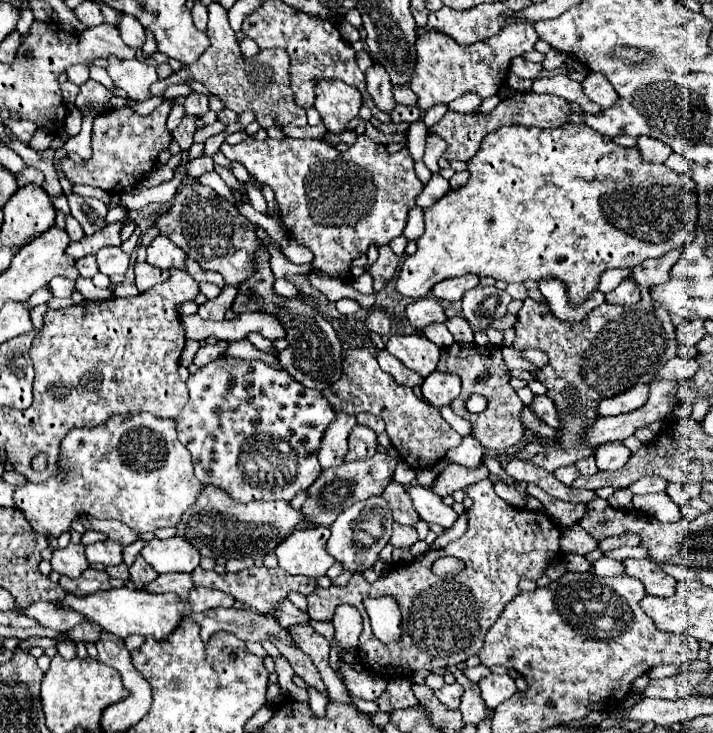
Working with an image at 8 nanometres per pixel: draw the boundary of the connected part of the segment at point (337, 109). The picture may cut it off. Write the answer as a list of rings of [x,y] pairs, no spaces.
[[[320,80],[316,86],[316,110],[322,116],[322,124],[332,134],[346,132],[352,118],[358,116],[362,96],[356,88],[340,80]]]

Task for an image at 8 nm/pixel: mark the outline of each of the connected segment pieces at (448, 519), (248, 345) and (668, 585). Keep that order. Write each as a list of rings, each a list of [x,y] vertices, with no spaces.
[[[412,486],[408,492],[424,522],[436,522],[442,528],[450,528],[458,520],[458,514],[454,512],[454,508],[444,504],[444,500],[432,490],[426,490],[422,486]]]
[[[244,338],[244,340],[240,340],[240,342],[230,342],[228,354],[230,354],[230,356],[238,356],[238,358],[248,358],[248,360],[262,360],[262,362],[268,362],[270,366],[276,366],[276,368],[284,370],[284,368],[280,366],[278,356],[260,352],[252,342],[248,342],[248,338]]]
[[[626,558],[624,568],[626,574],[638,578],[646,586],[646,592],[652,596],[672,596],[676,590],[678,582],[672,576],[664,574],[660,568],[656,568],[650,560]]]

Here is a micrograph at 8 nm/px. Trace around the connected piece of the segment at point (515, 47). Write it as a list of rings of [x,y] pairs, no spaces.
[[[510,22],[502,28],[498,36],[468,46],[458,44],[444,32],[428,32],[420,36],[416,42],[418,62],[410,82],[410,88],[418,94],[418,108],[428,110],[440,102],[448,104],[464,92],[476,92],[482,98],[496,94],[496,88],[500,88],[506,82],[506,68],[510,60],[534,50],[536,42],[538,34],[530,22]]]

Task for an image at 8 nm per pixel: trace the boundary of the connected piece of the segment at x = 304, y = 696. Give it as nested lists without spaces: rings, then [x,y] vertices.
[[[276,658],[276,674],[278,674],[278,684],[282,688],[282,692],[286,692],[288,696],[296,696],[296,700],[302,700],[302,702],[308,702],[308,692],[298,688],[294,682],[292,682],[292,676],[294,676],[294,670],[292,666],[288,664],[286,658]]]

